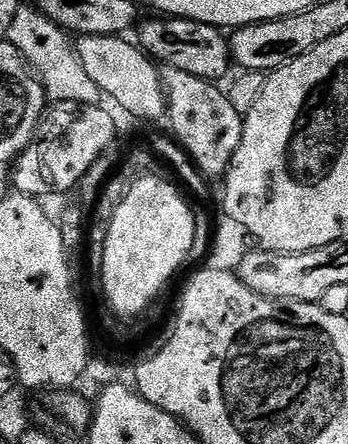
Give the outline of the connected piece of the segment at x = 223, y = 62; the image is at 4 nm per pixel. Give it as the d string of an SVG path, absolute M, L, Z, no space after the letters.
M149 17L136 28L136 46L140 47L150 59L158 64L191 73L200 79L221 81L231 68L229 41L226 32L220 27L194 19L176 17Z

